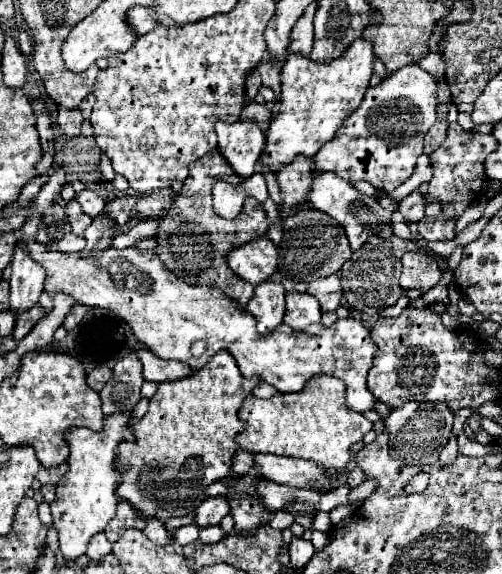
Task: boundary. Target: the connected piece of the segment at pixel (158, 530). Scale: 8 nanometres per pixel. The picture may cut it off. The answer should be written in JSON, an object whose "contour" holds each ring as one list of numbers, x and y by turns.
{"contour":[[149,518,147,526,143,528,143,534,147,538,151,538,155,544,165,544,171,542,171,534,165,528,165,522,161,522,159,518]]}

